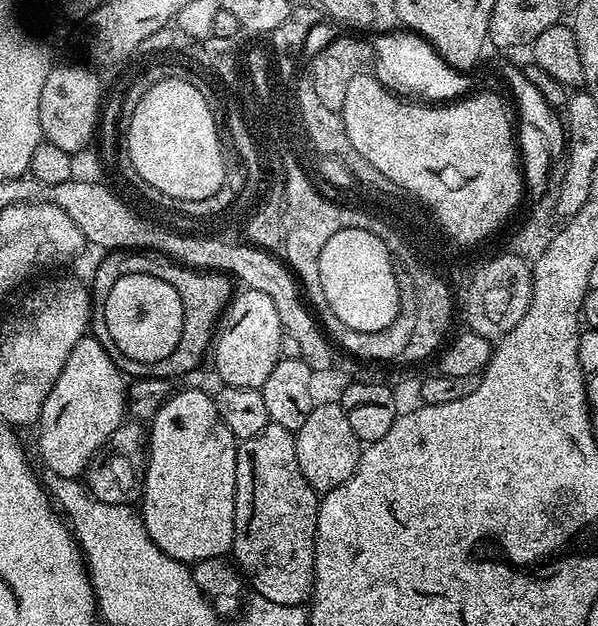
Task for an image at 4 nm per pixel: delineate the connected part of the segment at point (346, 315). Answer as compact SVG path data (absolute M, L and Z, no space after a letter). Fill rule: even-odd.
M346 228L335 232L326 240L322 248L322 256L318 256L318 276L322 280L324 305L332 311L346 328L354 328L358 332L382 332L400 314L402 303L401 288L397 282L395 268L392 266L391 253L387 251L382 240L361 228Z

